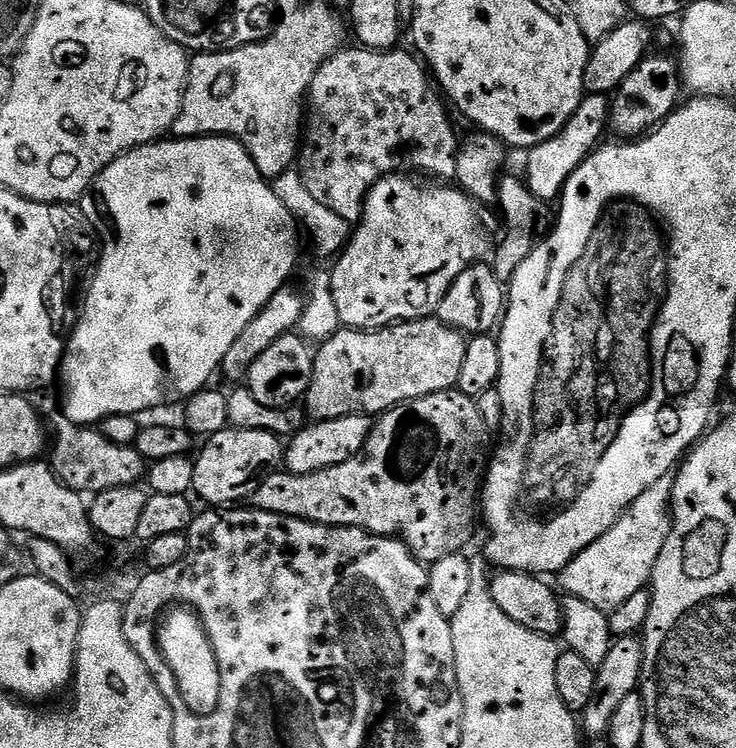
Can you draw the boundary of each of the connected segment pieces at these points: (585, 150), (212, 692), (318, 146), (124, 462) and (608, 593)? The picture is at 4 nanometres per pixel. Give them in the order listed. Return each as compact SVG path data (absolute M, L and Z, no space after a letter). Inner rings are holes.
M585 95L584 101L578 106L578 110L574 110L574 114L570 114L566 126L562 126L562 130L558 135L538 146L527 149L528 161L524 164L522 176L529 191L536 199L552 202L563 193L564 183L571 178L574 170L587 156L591 156L597 145L605 139L604 128L606 132L609 127L609 111L610 100L607 95Z
M187 605L171 607L161 619L157 629L157 644L164 660L174 672L179 692L192 713L206 717L217 709L221 698L221 672L212 643L204 624L195 611Z
M348 46L335 52L321 66L318 74L314 74L314 82L310 82L306 93L306 127L302 132L302 147L298 153L298 171L302 182L306 182L306 190L310 190L310 194L314 194L314 198L318 198L318 202L322 202L322 206L334 210L334 214L338 214L338 218L349 222L359 221L360 217L364 215L364 199L367 198L369 190L385 176L399 173L401 170L412 170L408 168L417 168L418 171L429 172L432 176L455 177L456 149L458 147L458 136L456 140L456 132L452 129L451 122L448 121L449 109L446 107L441 93L434 87L425 65L411 51L408 53L400 52L401 50L373 50L363 46L355 47Z
M57 415L56 433L50 436L50 467L58 479L70 490L81 494L95 494L122 486L136 486L145 479L146 462L135 446L110 442L99 427L75 424L68 417Z
M671 475L658 478L654 486L650 486L629 508L586 550L558 573L559 587L567 595L582 598L582 602L590 602L590 606L598 606L598 610L611 614L615 608L622 606L638 590L642 590L652 579L652 567L658 562L658 554L662 554L662 546L672 529L672 481Z

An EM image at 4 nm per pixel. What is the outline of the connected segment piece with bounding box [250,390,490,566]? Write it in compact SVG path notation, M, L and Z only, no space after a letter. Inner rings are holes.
M453 390L414 398L383 413L373 423L364 449L354 458L301 476L277 470L258 486L250 504L275 516L297 516L316 524L331 524L333 528L360 528L375 536L399 537L421 564L431 566L450 554L463 553L476 528L476 520L478 524L478 501L490 463L488 436L490 429L484 424L473 397Z

